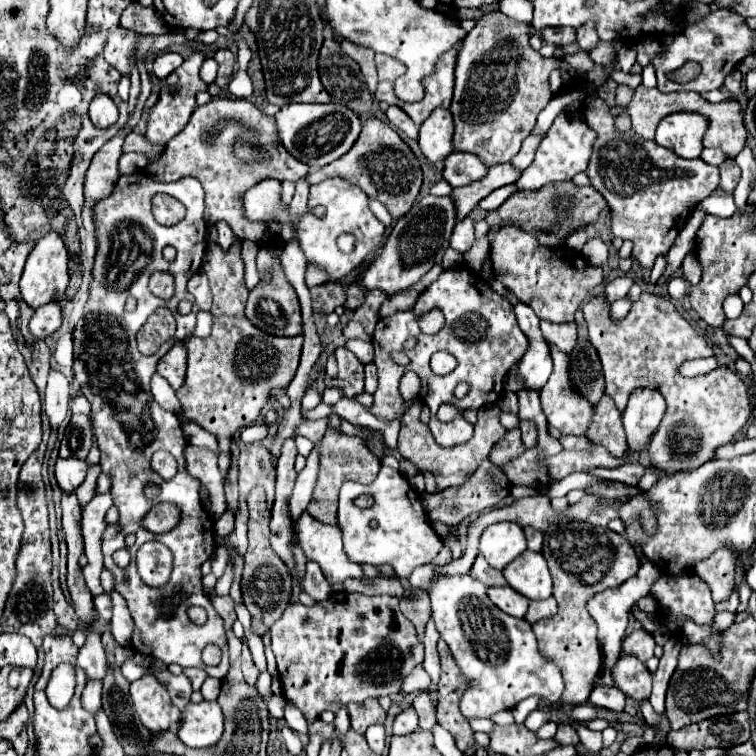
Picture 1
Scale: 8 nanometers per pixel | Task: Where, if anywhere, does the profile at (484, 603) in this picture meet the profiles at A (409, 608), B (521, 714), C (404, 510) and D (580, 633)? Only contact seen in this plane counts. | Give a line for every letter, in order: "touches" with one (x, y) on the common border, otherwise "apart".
A: touches (430, 605)
B: touches (528, 697)
C: touches (418, 566)
D: touches (549, 661)

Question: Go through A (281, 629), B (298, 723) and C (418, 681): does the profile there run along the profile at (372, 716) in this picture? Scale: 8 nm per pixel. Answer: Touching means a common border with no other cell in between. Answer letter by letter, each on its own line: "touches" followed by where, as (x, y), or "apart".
A: touches (362, 701)
B: apart
C: apart

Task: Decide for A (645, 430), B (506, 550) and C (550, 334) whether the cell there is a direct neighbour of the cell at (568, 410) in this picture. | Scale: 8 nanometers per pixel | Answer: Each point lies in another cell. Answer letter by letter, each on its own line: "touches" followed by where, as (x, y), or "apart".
A: apart
B: apart
C: touches (558, 349)

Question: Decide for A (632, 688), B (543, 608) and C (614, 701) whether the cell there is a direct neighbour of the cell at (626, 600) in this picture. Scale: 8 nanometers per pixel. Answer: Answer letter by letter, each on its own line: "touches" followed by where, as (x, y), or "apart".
A: touches (613, 668)
B: apart
C: touches (604, 685)

